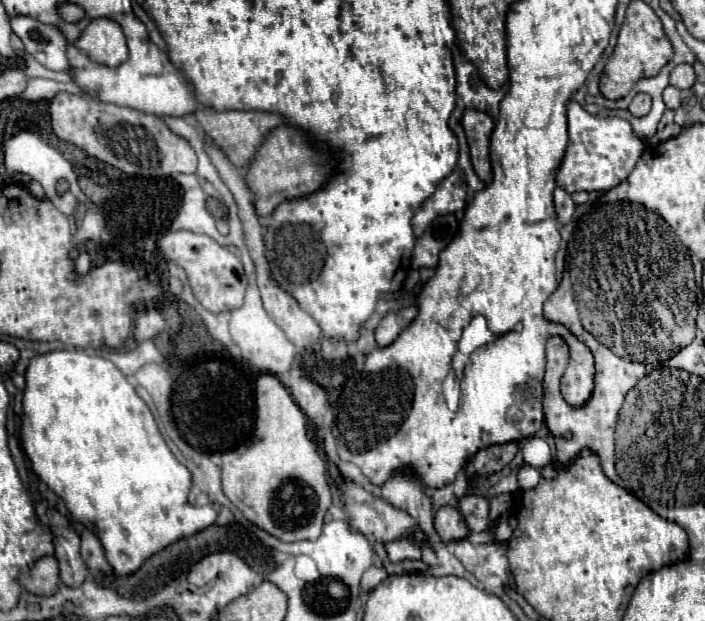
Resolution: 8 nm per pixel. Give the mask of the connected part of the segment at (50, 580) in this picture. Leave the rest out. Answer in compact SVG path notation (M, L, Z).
M42 557L36 561L36 565L26 573L18 577L26 591L34 595L54 595L60 585L60 571L56 557Z

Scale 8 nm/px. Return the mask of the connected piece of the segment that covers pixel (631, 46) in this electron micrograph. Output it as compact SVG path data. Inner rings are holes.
M642 1L630 3L626 11L624 25L618 35L618 43L614 47L614 53L608 59L604 79L600 83L600 93L606 99L622 99L628 95L628 87L632 87L642 77L656 75L672 57L672 45L662 29L660 19L652 11L650 5L644 5Z

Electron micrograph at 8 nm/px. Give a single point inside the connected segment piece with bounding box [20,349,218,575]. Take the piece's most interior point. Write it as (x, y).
(90, 438)

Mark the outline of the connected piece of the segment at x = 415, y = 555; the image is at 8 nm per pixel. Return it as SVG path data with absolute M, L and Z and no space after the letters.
M400 539L400 541L390 541L386 543L386 551L388 557L392 561L404 561L404 559L420 559L420 547L416 547L412 541L408 539Z

